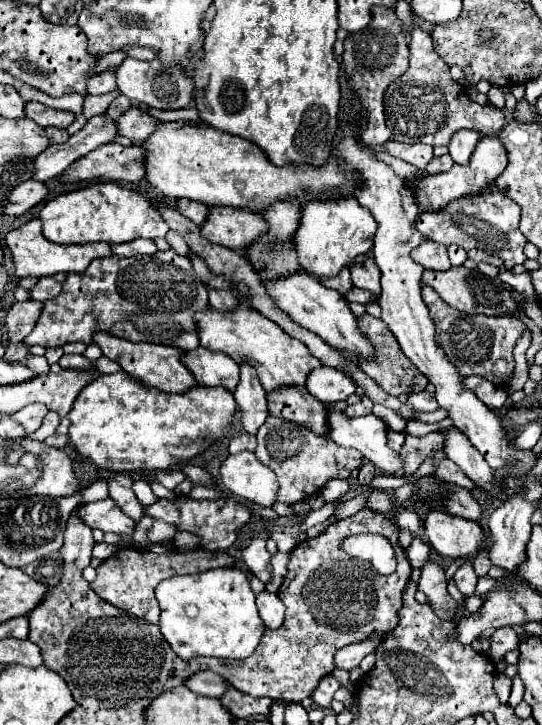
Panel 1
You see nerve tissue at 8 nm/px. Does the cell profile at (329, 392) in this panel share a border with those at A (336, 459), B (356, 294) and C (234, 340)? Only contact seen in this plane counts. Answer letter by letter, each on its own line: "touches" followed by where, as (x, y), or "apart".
A: apart
B: apart
C: touches (309, 372)

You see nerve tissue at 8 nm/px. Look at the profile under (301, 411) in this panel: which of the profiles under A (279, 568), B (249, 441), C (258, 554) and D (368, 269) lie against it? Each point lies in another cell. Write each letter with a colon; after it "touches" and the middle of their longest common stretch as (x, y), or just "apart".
A: apart
B: apart
C: apart
D: apart

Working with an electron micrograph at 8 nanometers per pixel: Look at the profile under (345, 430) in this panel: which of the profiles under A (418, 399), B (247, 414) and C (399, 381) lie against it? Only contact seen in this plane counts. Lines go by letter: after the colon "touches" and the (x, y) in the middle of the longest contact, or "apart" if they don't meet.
A: apart
B: apart
C: apart

